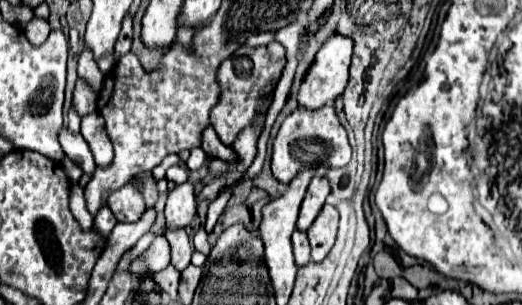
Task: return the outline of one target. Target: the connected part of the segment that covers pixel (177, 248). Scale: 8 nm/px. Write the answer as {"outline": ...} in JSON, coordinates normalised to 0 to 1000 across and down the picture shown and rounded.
{"outline":[[[352,751],[345,757],[326,757],[318,770],[326,810],[330,810],[330,869],[341,882],[341,889],[352,889],[360,869],[364,869],[364,836],[372,823],[372,810],[364,803],[364,784],[356,770]]]}

